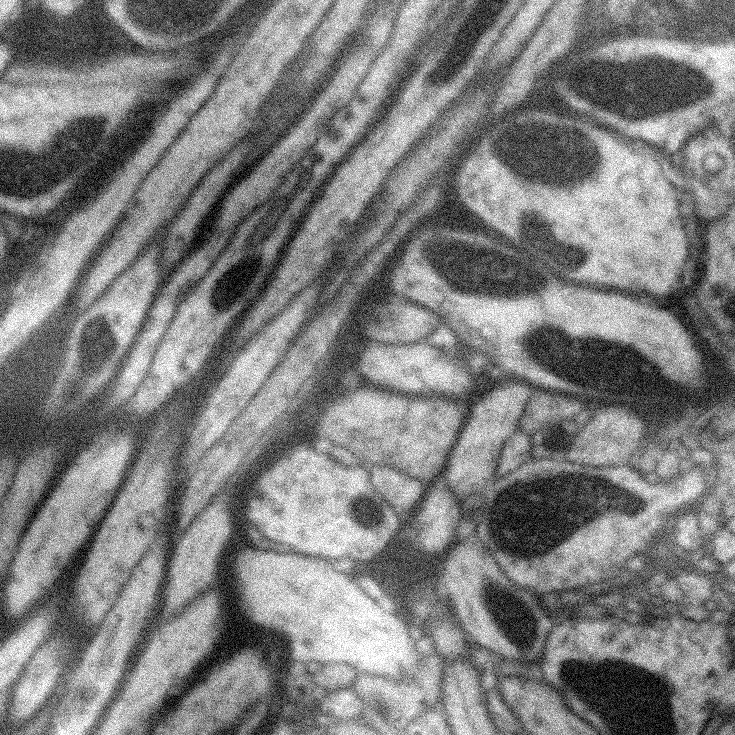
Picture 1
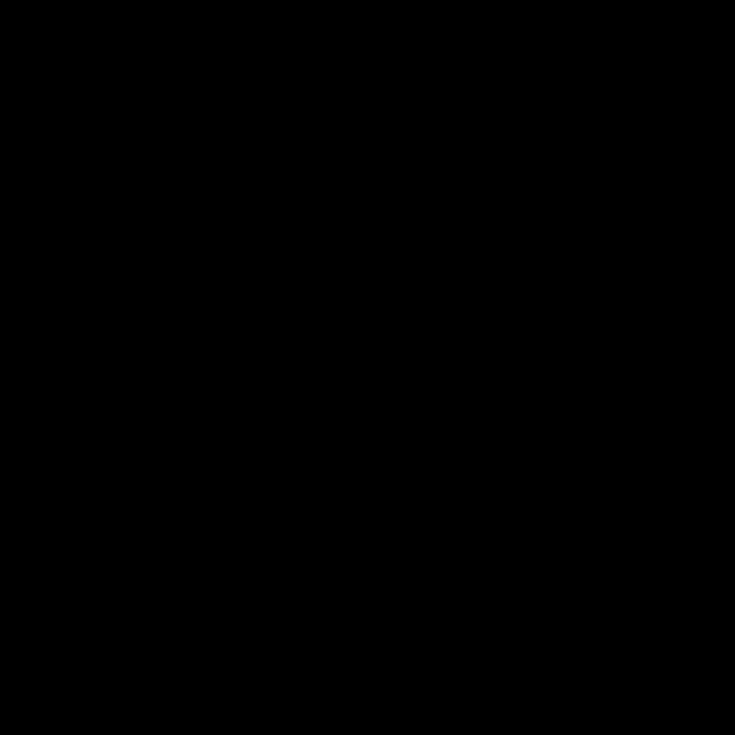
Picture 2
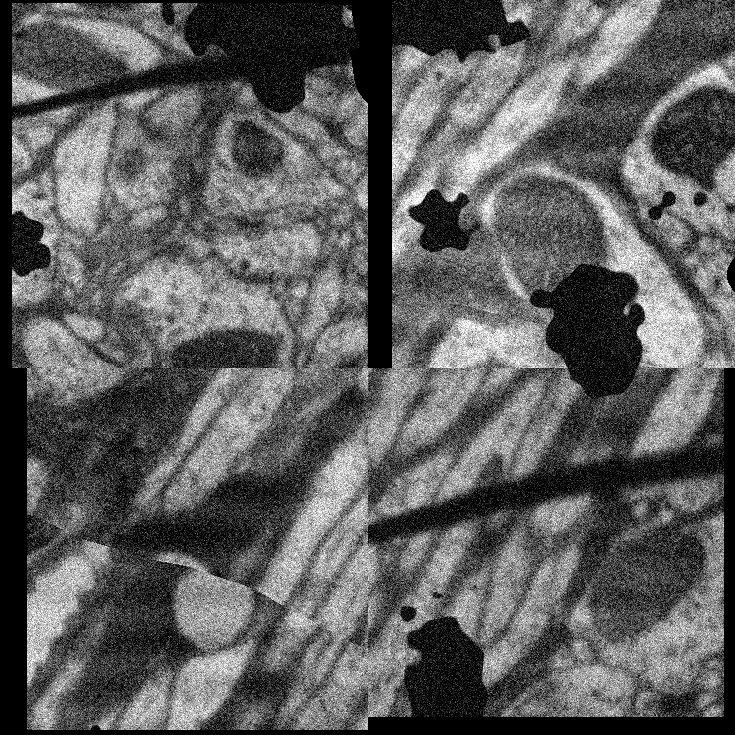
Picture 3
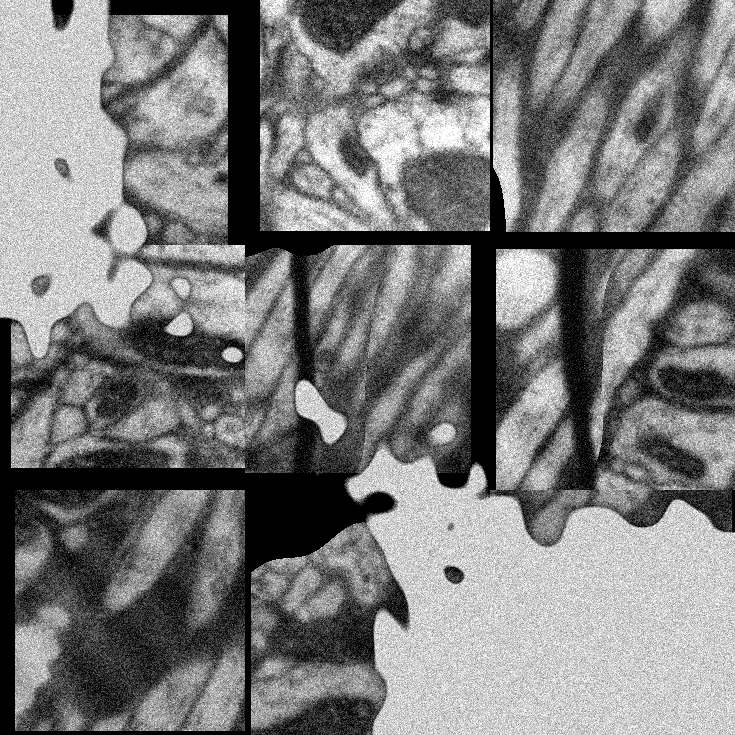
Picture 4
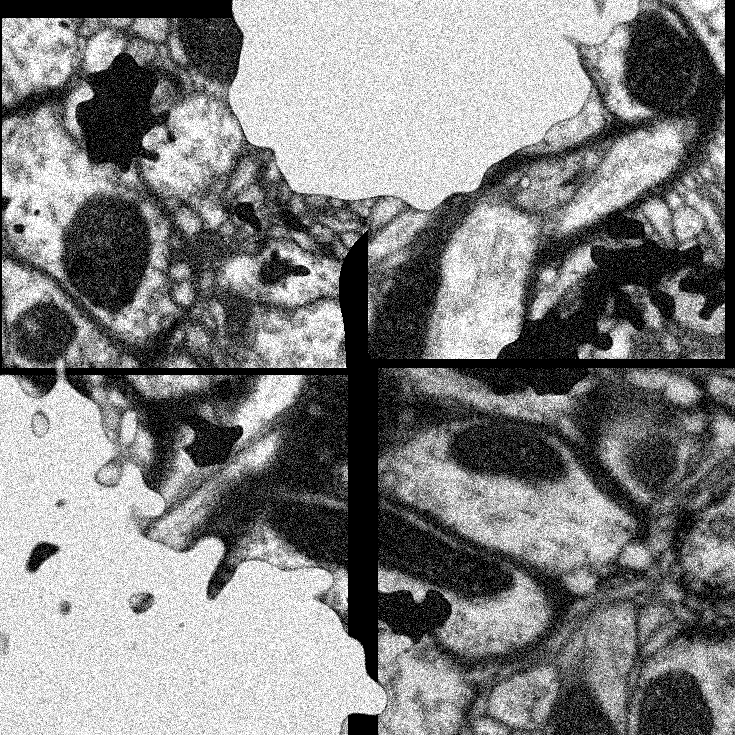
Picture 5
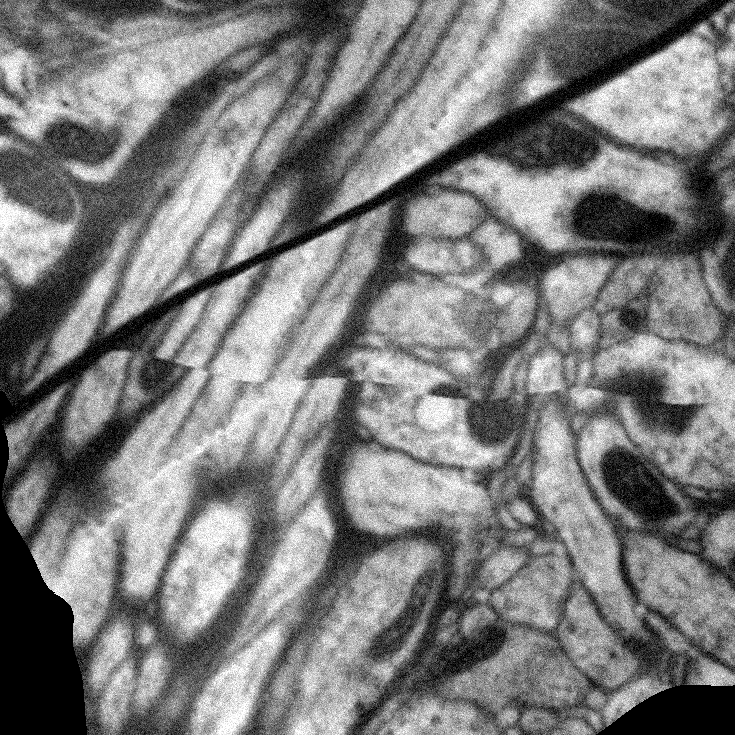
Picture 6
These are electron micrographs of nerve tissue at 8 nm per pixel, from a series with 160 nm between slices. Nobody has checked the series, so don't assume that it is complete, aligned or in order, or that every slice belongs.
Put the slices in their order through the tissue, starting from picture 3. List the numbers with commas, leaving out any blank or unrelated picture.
3, 4, 1, 6, 5

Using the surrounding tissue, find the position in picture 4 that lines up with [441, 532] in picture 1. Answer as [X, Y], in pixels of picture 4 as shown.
[218, 55]

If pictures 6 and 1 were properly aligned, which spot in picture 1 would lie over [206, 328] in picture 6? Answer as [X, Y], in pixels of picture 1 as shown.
[143, 393]

